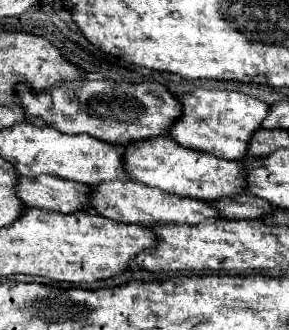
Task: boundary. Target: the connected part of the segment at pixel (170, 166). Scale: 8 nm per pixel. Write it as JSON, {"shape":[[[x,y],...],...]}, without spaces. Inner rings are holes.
{"shape":[[[168,135],[152,137],[148,141],[132,141],[132,145],[122,149],[122,163],[132,181],[158,187],[180,197],[214,201],[244,191],[244,181],[240,181],[240,161],[224,161],[200,151],[184,149]]]}

